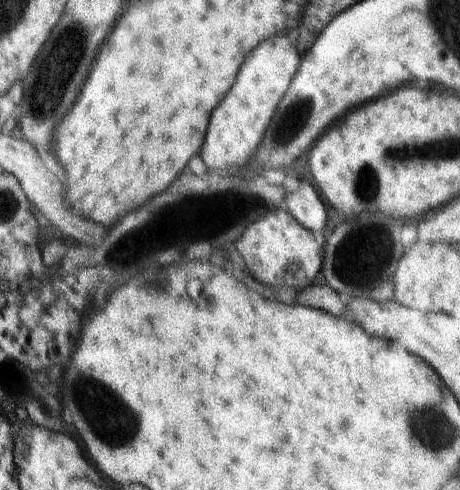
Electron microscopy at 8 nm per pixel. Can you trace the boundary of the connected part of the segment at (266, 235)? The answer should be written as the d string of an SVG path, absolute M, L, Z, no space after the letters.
M274 210L264 218L252 222L234 243L244 258L254 280L270 287L274 284L288 286L295 291L307 288L321 271L324 246L320 246L313 233L298 224L288 211Z

